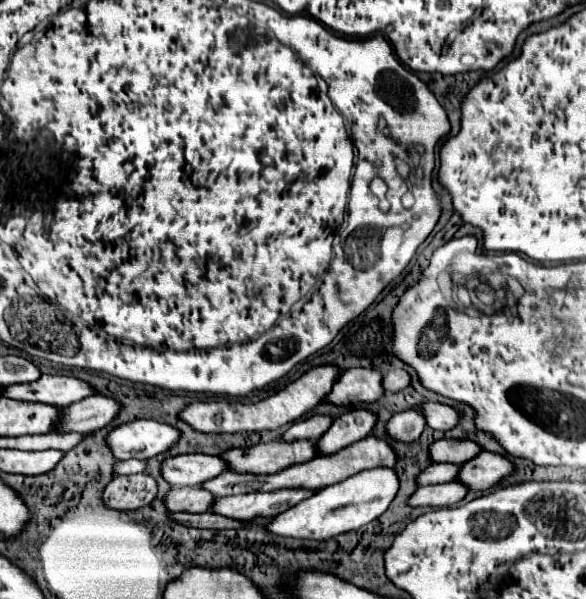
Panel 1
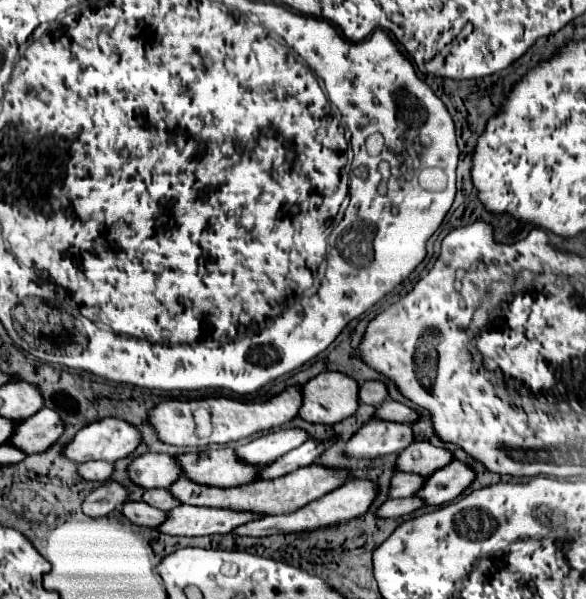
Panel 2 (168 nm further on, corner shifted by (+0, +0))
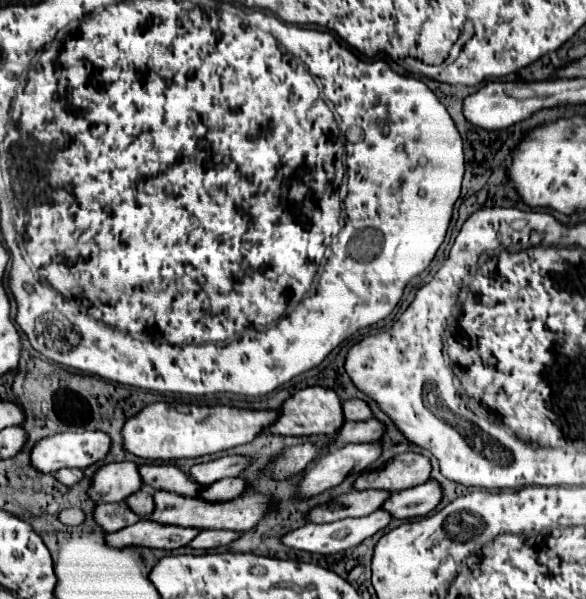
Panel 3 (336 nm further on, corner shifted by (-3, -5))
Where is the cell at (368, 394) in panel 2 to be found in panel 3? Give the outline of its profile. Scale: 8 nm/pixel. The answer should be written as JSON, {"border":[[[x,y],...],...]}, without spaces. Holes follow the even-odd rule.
{"border":[[[346,400],[342,404],[342,412],[344,412],[344,418],[352,420],[352,422],[360,422],[360,420],[372,418],[372,412],[370,412],[368,404],[362,402],[362,400]]]}

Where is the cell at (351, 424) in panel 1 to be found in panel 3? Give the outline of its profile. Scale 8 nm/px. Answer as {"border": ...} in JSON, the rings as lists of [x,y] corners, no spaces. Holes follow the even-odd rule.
{"border":[[[222,478],[216,480],[214,484],[206,486],[202,494],[198,494],[202,500],[210,500],[210,502],[222,502],[222,500],[230,500],[236,494],[242,494],[242,490],[246,488],[246,482],[242,478]]]}

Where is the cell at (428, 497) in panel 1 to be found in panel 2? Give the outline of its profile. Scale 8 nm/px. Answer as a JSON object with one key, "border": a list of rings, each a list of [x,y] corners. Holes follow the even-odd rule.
{"border":[[[411,495],[405,499],[389,499],[381,505],[377,515],[379,517],[401,517],[401,515],[409,515],[409,513],[417,511],[423,505],[425,505],[425,501],[419,495]]]}

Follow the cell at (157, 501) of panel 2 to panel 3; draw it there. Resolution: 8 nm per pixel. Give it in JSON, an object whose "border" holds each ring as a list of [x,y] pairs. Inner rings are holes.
{"border":[[[140,488],[140,492],[134,492],[126,498],[126,504],[134,514],[146,516],[148,512],[152,512],[152,490]]]}

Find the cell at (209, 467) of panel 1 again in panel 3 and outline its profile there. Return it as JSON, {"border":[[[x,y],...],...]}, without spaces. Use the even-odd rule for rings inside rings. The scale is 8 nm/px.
{"border":[[[118,462],[100,466],[86,490],[88,498],[94,502],[120,502],[126,500],[140,486],[140,478],[136,478],[134,462]]]}

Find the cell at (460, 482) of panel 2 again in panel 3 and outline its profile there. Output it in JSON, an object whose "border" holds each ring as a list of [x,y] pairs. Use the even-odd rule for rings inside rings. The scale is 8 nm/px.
{"border":[[[428,480],[416,488],[394,492],[380,510],[388,512],[392,518],[414,518],[414,516],[426,516],[430,510],[436,508],[436,504],[442,498],[440,484],[436,480]]]}

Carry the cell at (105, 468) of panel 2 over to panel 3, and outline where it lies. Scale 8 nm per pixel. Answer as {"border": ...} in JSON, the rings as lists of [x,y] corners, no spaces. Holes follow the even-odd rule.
{"border":[[[60,468],[56,472],[52,472],[52,476],[62,482],[64,486],[72,486],[82,478],[82,470],[80,468]]]}

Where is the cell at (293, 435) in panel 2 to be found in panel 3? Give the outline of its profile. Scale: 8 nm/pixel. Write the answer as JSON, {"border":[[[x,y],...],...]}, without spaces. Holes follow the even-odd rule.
{"border":[[[224,456],[224,458],[212,460],[212,462],[196,464],[186,474],[194,482],[204,484],[204,486],[210,486],[216,480],[238,476],[246,466],[248,466],[248,458],[244,458],[244,456]]]}

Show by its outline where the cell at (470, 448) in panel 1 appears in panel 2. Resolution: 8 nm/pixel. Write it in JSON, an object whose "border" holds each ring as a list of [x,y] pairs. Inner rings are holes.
{"border":[[[419,441],[409,445],[397,459],[399,471],[411,471],[419,475],[433,475],[439,467],[453,461],[453,451],[445,445],[433,445],[429,441]]]}

